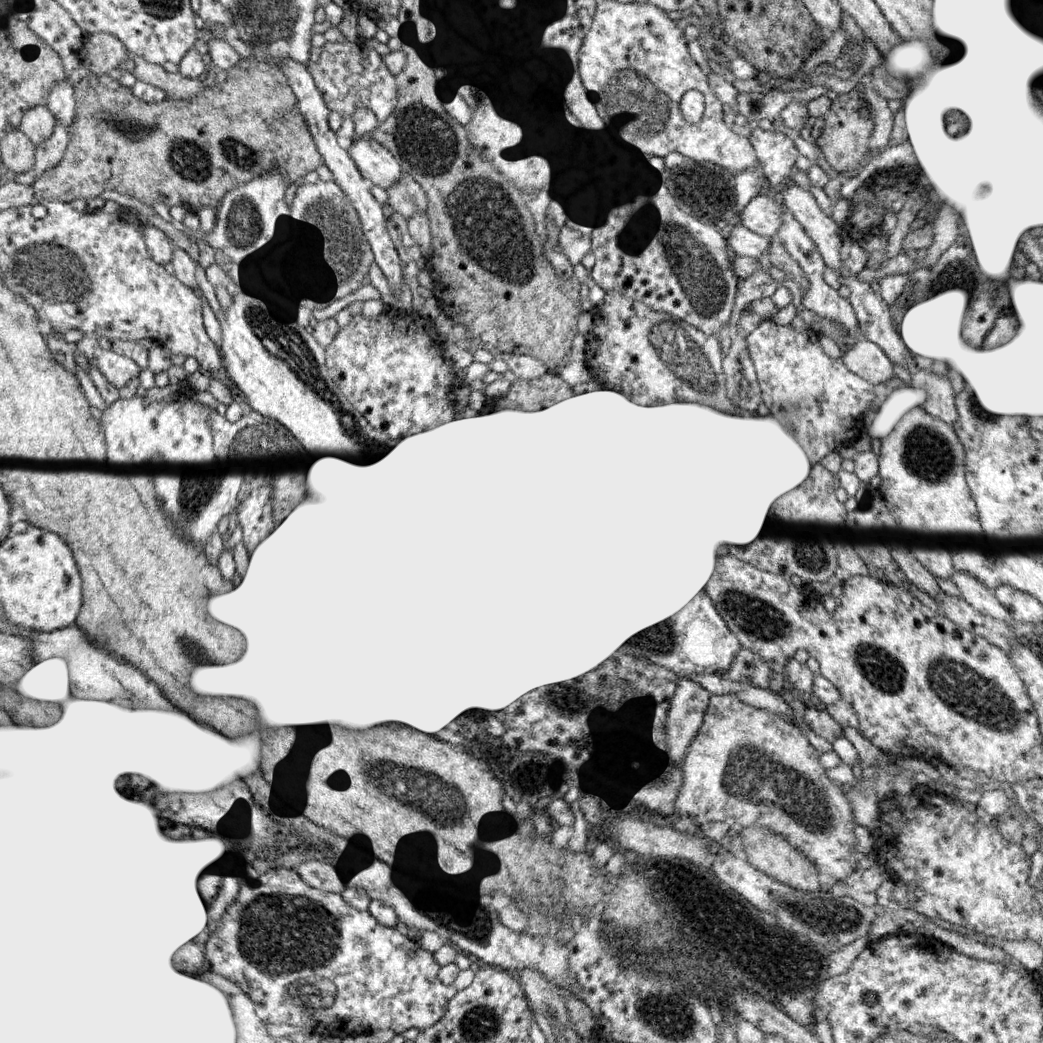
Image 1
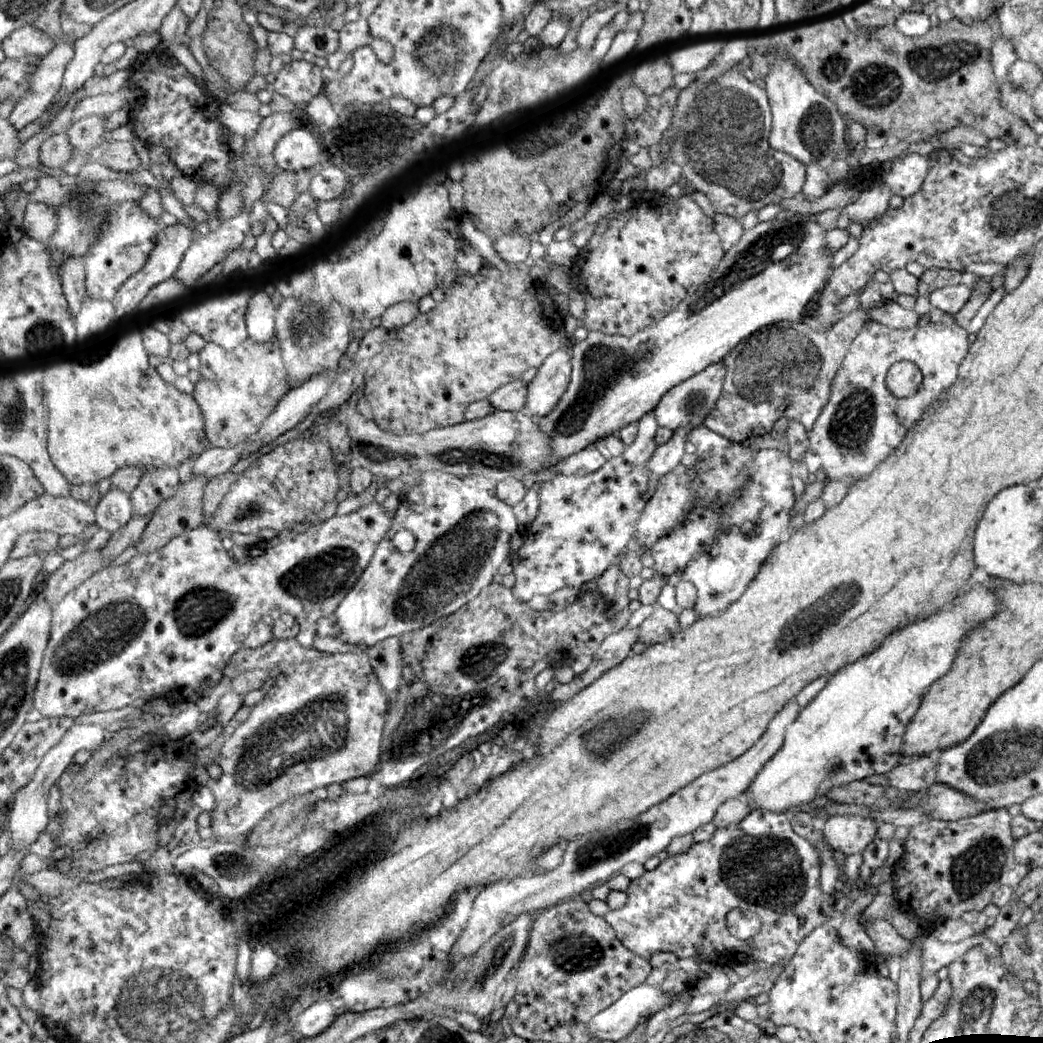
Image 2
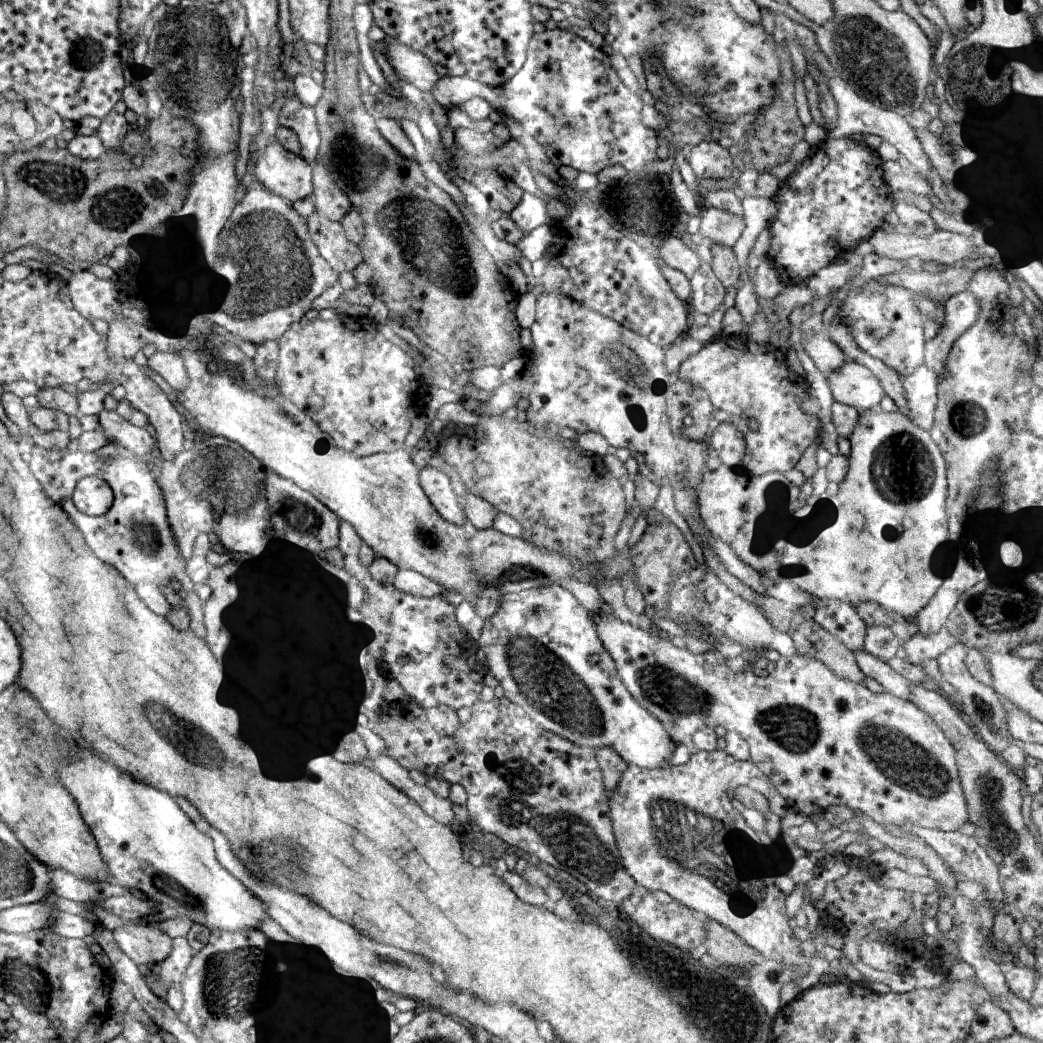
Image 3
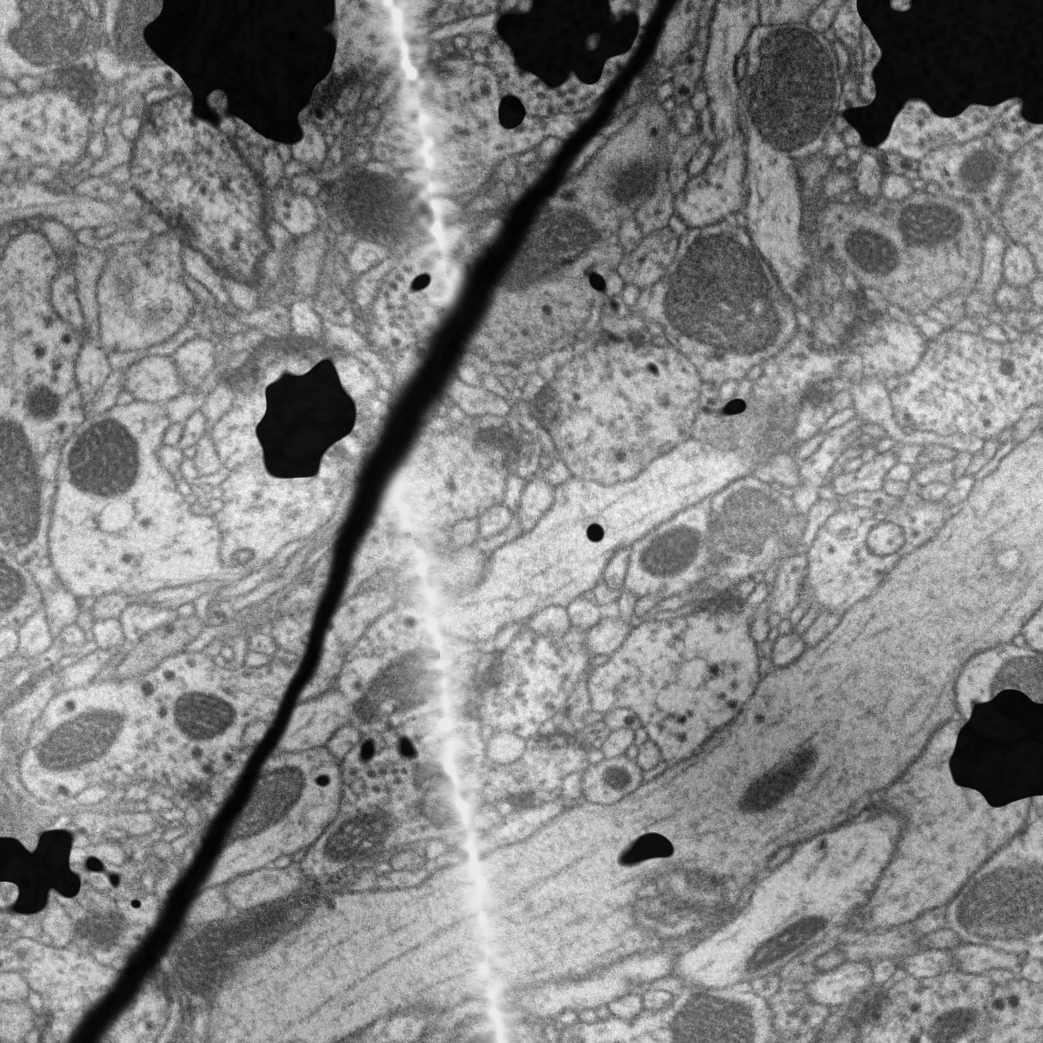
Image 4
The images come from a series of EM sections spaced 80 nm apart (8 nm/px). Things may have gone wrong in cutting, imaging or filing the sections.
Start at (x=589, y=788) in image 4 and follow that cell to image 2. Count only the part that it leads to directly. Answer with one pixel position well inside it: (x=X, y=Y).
(x=662, y=624)

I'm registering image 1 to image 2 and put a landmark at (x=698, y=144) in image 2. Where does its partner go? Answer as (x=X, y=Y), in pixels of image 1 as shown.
(x=360, y=250)

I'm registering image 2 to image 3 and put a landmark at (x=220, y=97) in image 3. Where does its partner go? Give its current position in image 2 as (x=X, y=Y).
(x=782, y=1)

